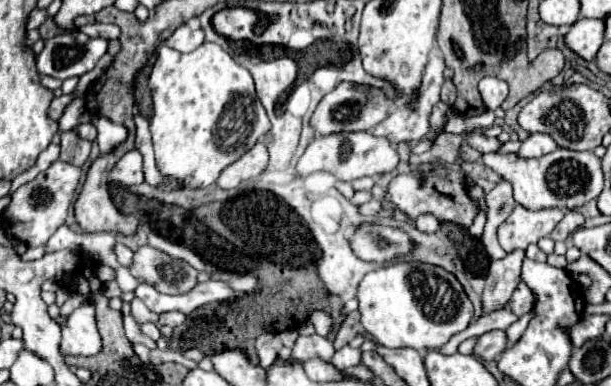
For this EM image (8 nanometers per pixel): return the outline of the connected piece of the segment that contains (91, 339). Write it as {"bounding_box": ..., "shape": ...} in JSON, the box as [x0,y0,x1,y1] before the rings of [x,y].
{"bounding_box":[61,302,103,356],"shape":[[[88,302],[63,324],[61,352],[65,356],[95,356],[99,350],[103,350],[103,342],[95,326],[95,306]]]}

